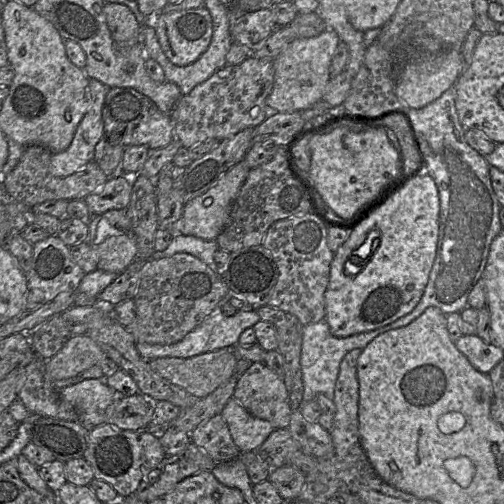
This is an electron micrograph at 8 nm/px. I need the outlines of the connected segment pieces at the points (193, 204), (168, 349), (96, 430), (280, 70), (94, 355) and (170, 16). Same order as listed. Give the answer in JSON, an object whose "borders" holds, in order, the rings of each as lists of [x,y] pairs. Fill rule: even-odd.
{"borders":[[[[243,159],[228,170],[208,191],[184,204],[183,215],[177,222],[177,233],[196,236],[203,240],[216,240],[228,222],[232,204],[249,171],[250,168]]],[[[226,295],[215,306],[210,315],[208,315],[200,325],[189,332],[182,340],[169,345],[137,342],[137,350],[139,351],[142,358],[149,361],[151,359],[161,357],[189,358],[199,354],[216,351],[222,348],[234,348],[238,344],[241,333],[247,328],[253,328],[253,326],[260,320],[260,317],[256,310],[252,307],[238,310],[235,315],[226,317],[223,315],[221,309],[225,303],[229,302],[229,295]]],[[[108,423],[90,428],[84,458],[93,468],[94,479],[111,485],[119,500],[134,494],[143,479],[167,457],[158,438],[159,432],[122,430]]],[[[329,29],[316,37],[298,38],[290,42],[273,59],[274,85],[266,98],[266,105],[281,113],[292,113],[308,109],[322,100],[331,79],[332,58],[340,42],[338,34]]],[[[86,334],[72,335],[59,352],[44,361],[45,372],[52,381],[74,377],[94,365],[102,366],[104,376],[118,368]]],[[[204,6],[196,9],[158,13],[150,18],[150,26],[156,30],[159,44],[166,57],[177,66],[195,62],[209,47],[213,35],[213,21]]]]}

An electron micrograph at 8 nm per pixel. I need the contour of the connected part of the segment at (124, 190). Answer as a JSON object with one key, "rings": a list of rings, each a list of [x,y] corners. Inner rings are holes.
{"rings":[[[121,170],[109,177],[97,191],[84,198],[92,215],[100,215],[109,210],[126,209],[130,203],[133,180],[125,179]]]}

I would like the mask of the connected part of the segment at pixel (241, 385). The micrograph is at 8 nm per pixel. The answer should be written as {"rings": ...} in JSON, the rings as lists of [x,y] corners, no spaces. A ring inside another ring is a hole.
{"rings":[[[252,362],[237,378],[233,398],[252,416],[266,420],[275,429],[287,429],[291,409],[282,377],[261,362]]]}

